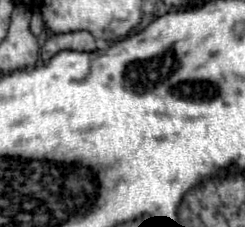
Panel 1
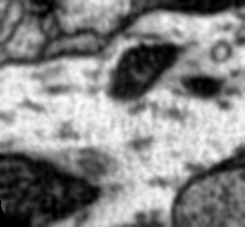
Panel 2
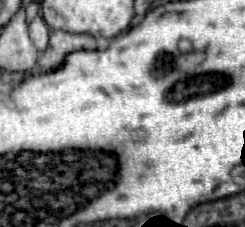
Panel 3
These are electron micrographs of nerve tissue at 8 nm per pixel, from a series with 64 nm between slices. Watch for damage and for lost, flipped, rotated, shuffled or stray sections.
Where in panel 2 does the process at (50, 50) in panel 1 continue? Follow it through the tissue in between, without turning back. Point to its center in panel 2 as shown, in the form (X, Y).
(82, 42)

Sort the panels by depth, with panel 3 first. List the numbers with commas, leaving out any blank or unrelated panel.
3, 1, 2

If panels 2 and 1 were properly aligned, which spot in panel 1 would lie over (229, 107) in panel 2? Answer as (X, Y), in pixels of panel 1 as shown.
(224, 106)

